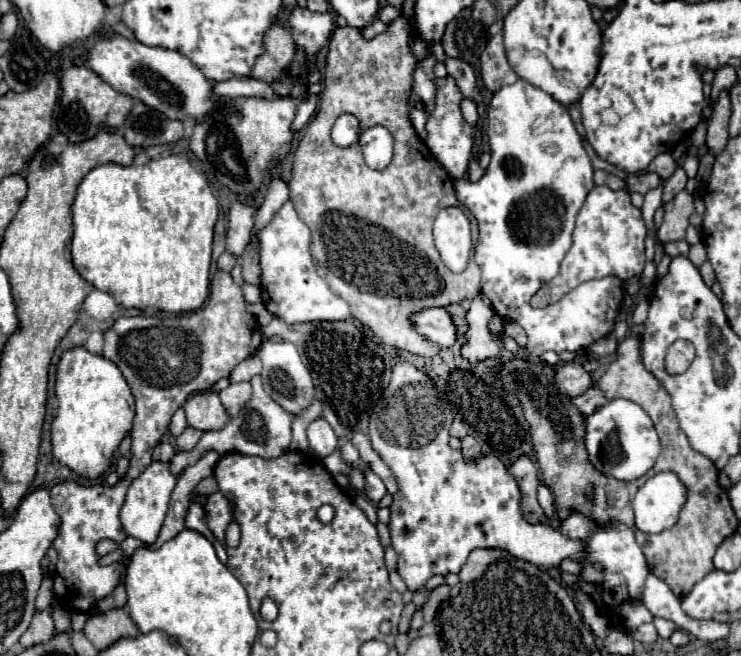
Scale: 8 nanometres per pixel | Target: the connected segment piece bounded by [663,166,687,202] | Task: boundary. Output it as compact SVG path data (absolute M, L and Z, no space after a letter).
M679 166L679 168L673 172L673 176L665 180L665 188L663 188L663 200L665 200L665 202L669 202L669 200L671 200L671 198L673 198L677 192L681 192L681 190L685 188L685 184L687 184L687 176L685 176L683 168Z

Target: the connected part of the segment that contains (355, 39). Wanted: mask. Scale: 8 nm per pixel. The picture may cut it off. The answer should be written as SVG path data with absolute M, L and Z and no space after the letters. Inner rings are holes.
M399 16L397 20L387 24L387 30L373 40L365 40L353 26L335 30L329 44L320 107L293 156L289 200L293 200L297 214L313 232L313 260L323 266L321 272L329 288L343 300L347 300L347 304L351 306L351 314L363 326L371 328L383 344L419 356L433 356L439 352L439 346L427 344L427 340L423 340L423 336L419 336L411 328L407 316L423 308L447 306L453 302L461 302L463 298L475 298L479 294L479 266L475 262L469 262L469 266L461 274L453 274L441 262L439 252L433 244L431 228L439 210L447 206L461 208L461 204L455 198L451 178L431 156L427 144L419 140L417 132L407 120L407 92L411 90L411 72L417 60L409 48L409 36L411 28L405 16ZM347 112L355 114L361 131L371 126L385 126L395 138L395 154L385 170L377 172L365 164L359 142L349 148L339 148L333 144L331 126L341 114Z

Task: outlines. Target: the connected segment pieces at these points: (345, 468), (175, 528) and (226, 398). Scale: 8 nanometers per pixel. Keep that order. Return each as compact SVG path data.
M333 452L331 456L327 456L327 458L323 460L323 464L325 464L325 468L327 468L331 474L339 474L339 472L349 472L349 470L351 470L349 464L343 464L343 462L339 460L339 452Z
M169 508L169 512L167 512L167 518L165 518L165 522L163 522L163 528L161 528L161 534L159 534L159 538L157 538L157 542L155 544L151 544L149 548L161 548L167 540L171 540L173 536L177 536L181 530L185 528L185 524L183 524L183 520L175 520L175 516L173 516L173 510Z
M249 382L229 384L225 390L219 392L219 396L221 396L221 402L223 402L227 414L233 418L251 400L251 384Z

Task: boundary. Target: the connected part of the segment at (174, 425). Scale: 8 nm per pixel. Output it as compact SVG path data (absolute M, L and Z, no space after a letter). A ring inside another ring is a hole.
M179 408L179 410L173 414L173 418L171 418L169 430L171 430L171 434L173 434L173 436L179 436L185 428L187 428L187 422L185 422L185 412L183 412L183 408Z

